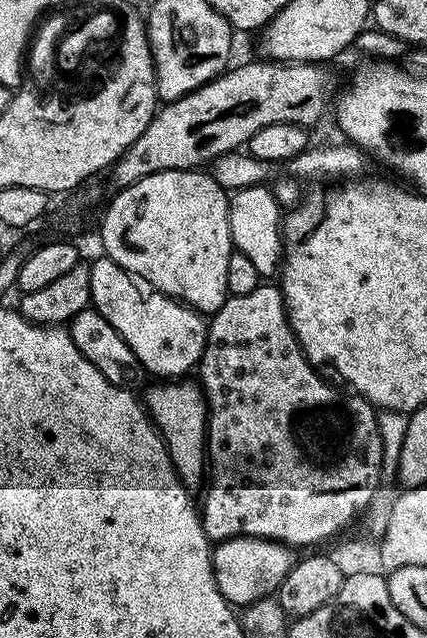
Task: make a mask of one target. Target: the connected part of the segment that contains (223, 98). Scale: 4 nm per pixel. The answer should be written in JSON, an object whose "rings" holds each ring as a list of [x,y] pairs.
{"rings":[[[258,59],[248,65],[236,64],[228,68],[226,73],[214,77],[200,89],[194,89],[176,101],[168,101],[156,112],[155,117],[141,131],[137,140],[127,148],[127,152],[115,162],[116,186],[119,189],[129,187],[141,179],[161,171],[177,171],[178,169],[198,170],[210,166],[218,157],[226,153],[242,150],[261,127],[269,127],[273,123],[293,123],[304,127],[312,127],[323,117],[323,108],[327,105],[327,77],[320,66],[315,63],[288,63],[270,59]]]}

